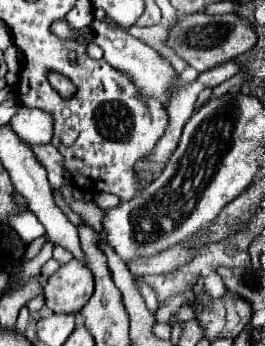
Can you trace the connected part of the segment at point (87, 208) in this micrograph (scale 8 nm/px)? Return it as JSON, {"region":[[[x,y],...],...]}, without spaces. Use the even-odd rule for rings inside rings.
{"region":[[[63,185],[59,189],[65,197],[68,206],[79,215],[95,231],[103,234],[103,210],[98,208],[93,202],[75,201],[71,196],[71,185]]]}

